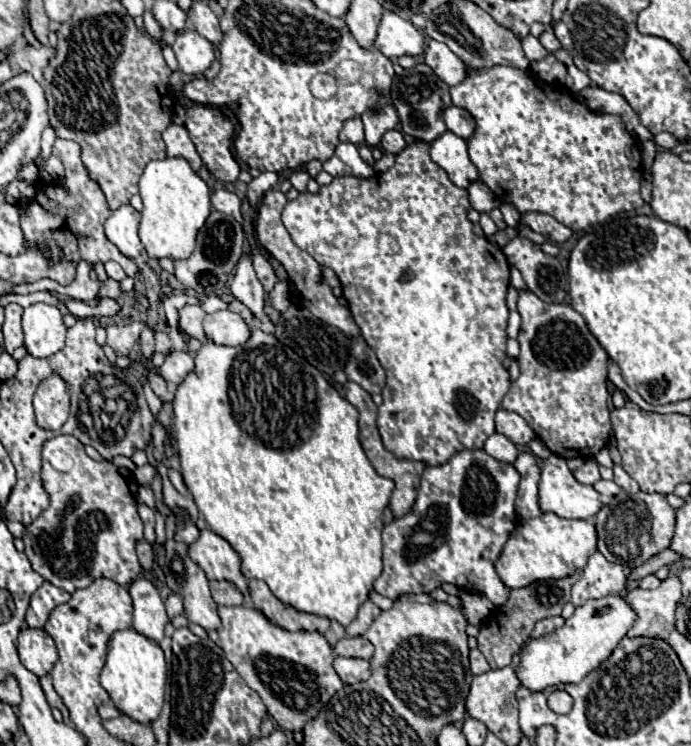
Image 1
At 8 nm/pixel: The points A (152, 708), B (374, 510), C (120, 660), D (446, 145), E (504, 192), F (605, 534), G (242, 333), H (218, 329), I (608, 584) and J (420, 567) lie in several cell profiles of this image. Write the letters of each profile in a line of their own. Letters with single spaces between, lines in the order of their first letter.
A C
B
D
E
F
G H
I
J

